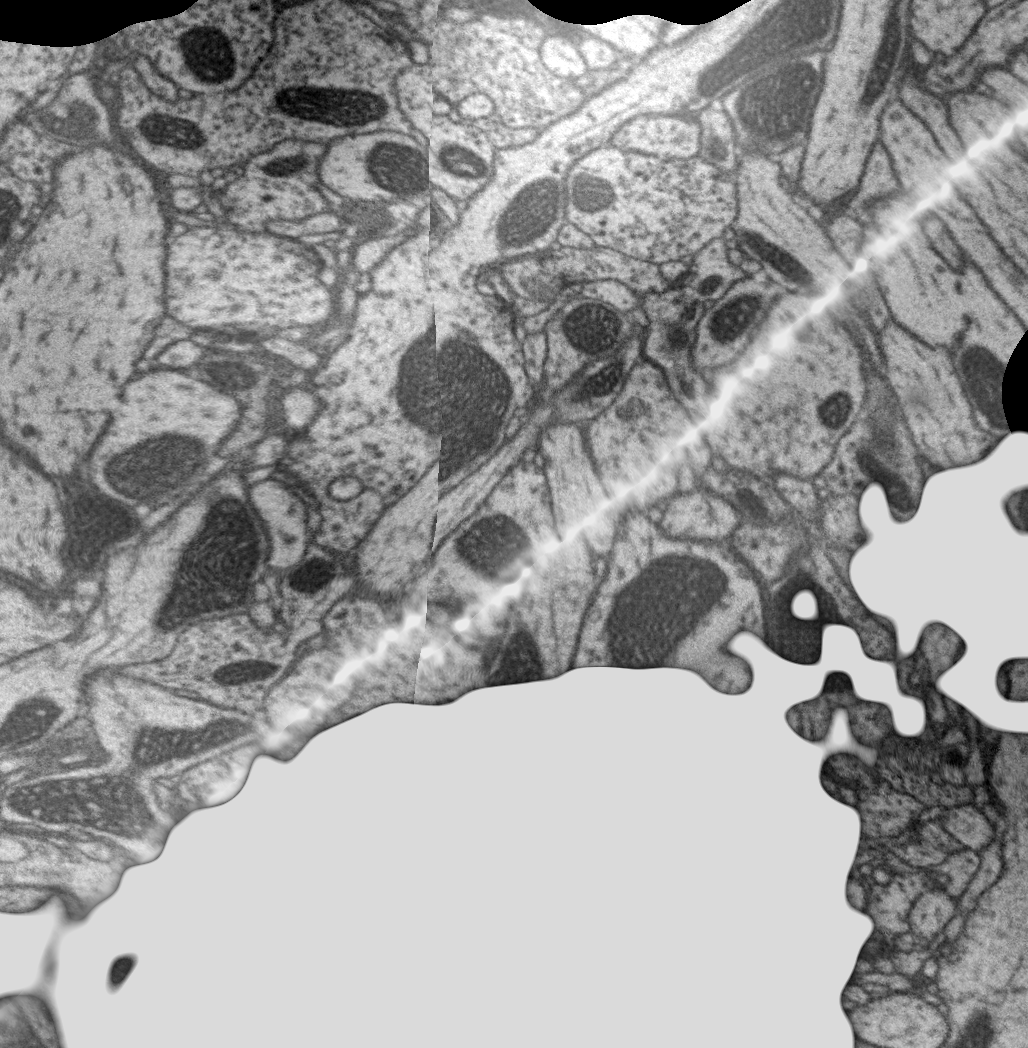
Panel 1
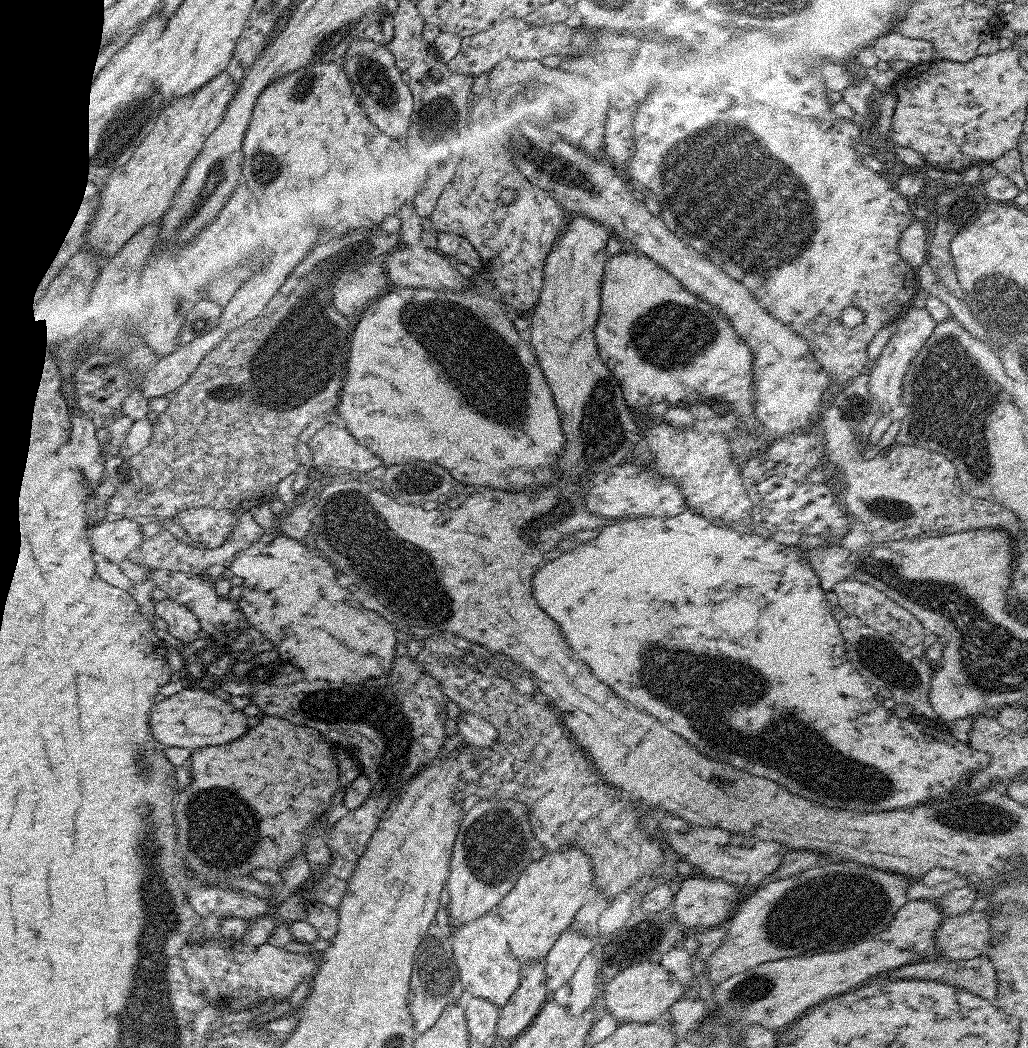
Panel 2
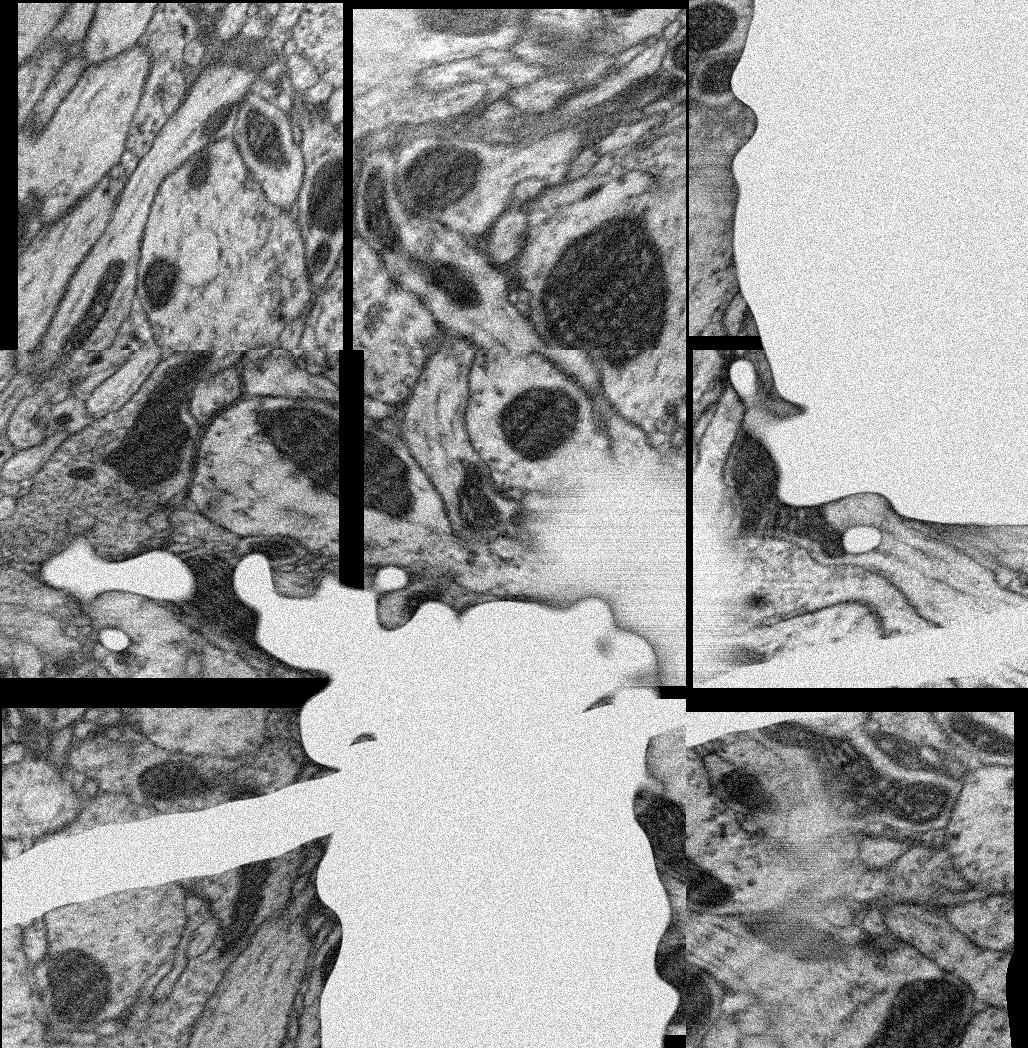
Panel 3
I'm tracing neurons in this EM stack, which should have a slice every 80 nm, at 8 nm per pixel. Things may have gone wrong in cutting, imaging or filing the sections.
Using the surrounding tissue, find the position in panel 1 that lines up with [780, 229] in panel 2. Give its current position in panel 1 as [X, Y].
[424, 401]

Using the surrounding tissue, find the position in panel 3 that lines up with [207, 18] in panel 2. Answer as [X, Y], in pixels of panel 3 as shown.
[102, 101]

